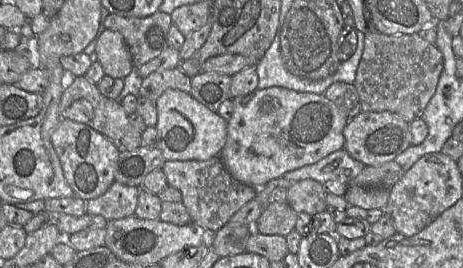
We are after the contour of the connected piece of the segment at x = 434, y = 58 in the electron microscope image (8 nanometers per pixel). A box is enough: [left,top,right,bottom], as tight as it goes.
[353,33,443,123]

